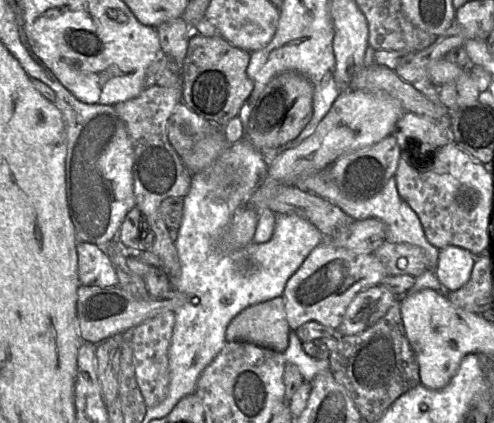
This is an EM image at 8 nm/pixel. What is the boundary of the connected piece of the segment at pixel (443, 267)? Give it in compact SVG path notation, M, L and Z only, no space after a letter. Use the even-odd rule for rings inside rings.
M457 246L440 249L435 274L442 286L454 291L465 285L470 279L476 256Z

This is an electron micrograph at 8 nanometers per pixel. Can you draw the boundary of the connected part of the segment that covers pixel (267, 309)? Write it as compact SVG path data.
M284 296L252 304L228 324L226 340L246 341L283 352L288 348L290 325Z

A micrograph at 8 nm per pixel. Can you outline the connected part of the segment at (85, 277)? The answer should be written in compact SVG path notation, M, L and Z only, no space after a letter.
M89 242L77 244L80 283L85 286L109 287L119 284L116 268L108 254Z

